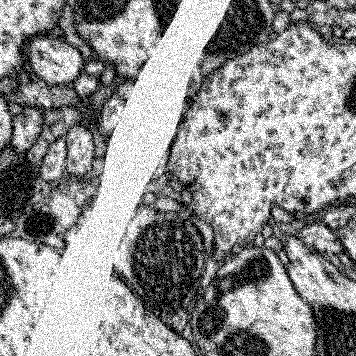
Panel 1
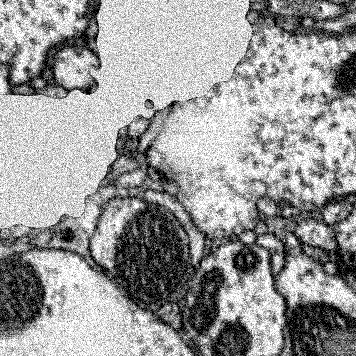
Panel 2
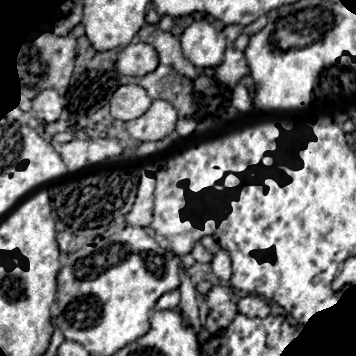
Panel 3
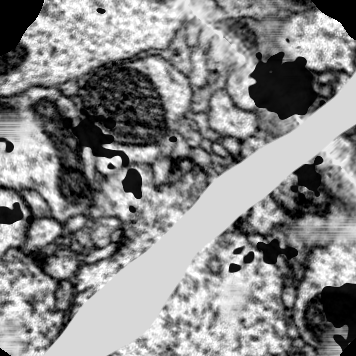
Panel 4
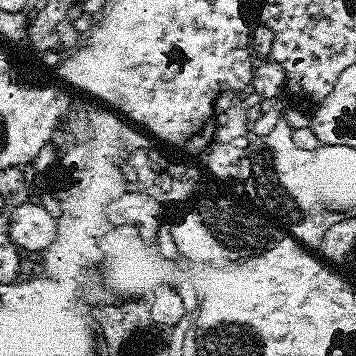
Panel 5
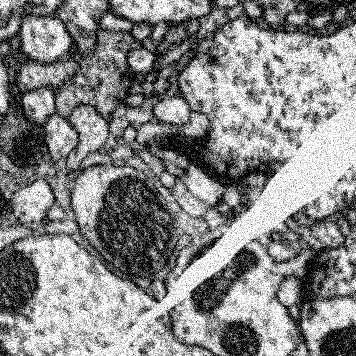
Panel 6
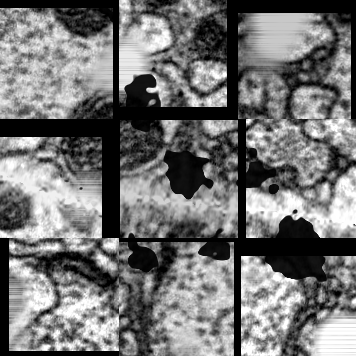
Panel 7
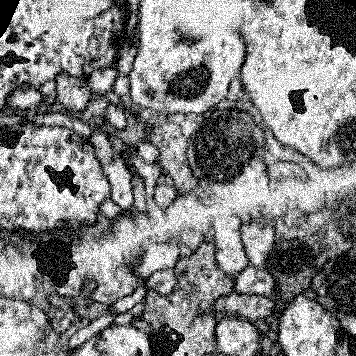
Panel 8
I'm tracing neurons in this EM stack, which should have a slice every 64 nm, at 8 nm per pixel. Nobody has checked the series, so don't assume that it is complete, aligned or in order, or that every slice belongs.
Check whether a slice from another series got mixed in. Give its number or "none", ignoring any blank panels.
none

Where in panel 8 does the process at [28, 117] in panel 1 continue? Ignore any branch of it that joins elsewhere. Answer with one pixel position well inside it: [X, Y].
[255, 281]

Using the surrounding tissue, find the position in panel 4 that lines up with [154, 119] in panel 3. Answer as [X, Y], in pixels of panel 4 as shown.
[235, 115]

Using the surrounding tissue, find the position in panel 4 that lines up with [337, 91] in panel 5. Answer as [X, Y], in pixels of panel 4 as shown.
[1, 245]

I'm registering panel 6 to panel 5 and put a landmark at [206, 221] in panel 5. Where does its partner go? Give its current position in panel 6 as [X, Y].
[109, 201]

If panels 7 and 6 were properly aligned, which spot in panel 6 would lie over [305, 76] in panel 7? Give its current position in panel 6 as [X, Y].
[14, 46]

